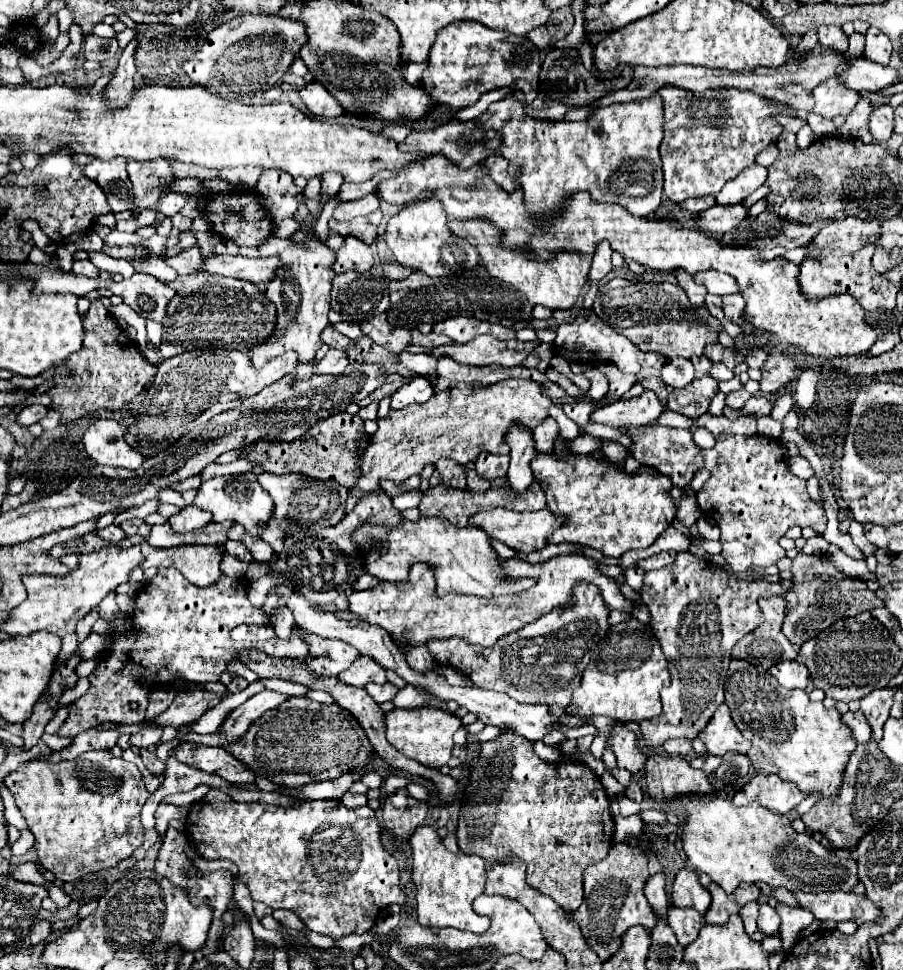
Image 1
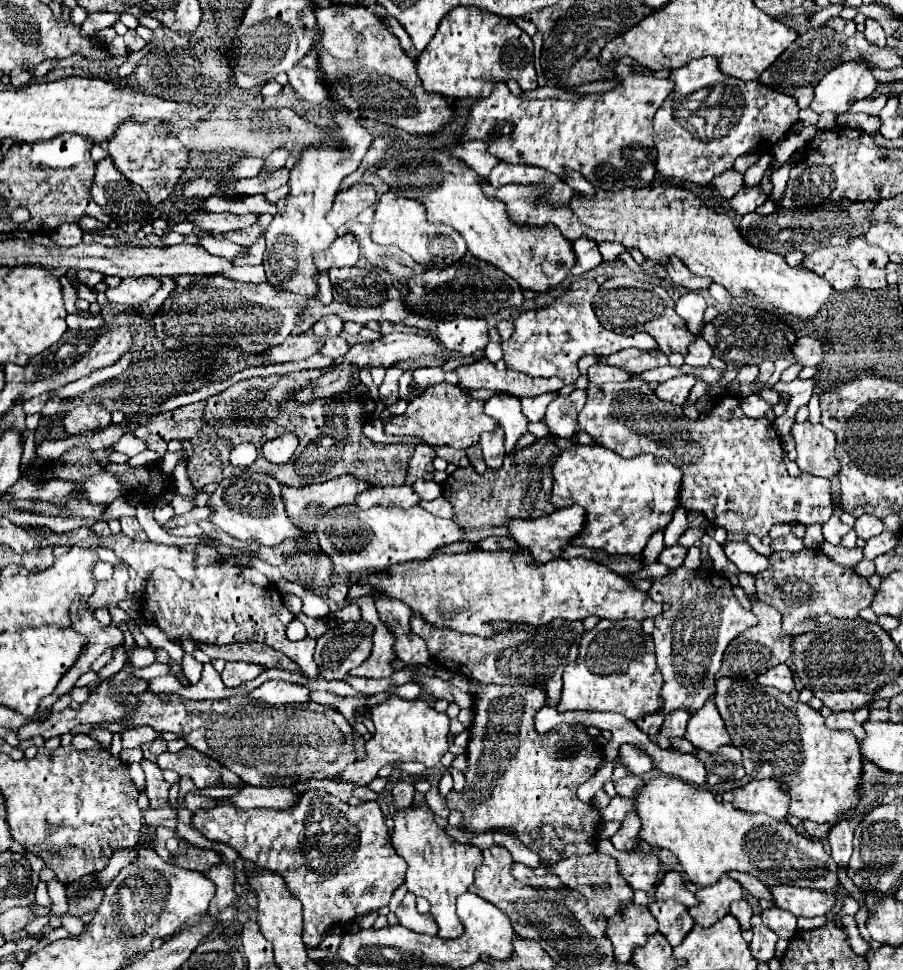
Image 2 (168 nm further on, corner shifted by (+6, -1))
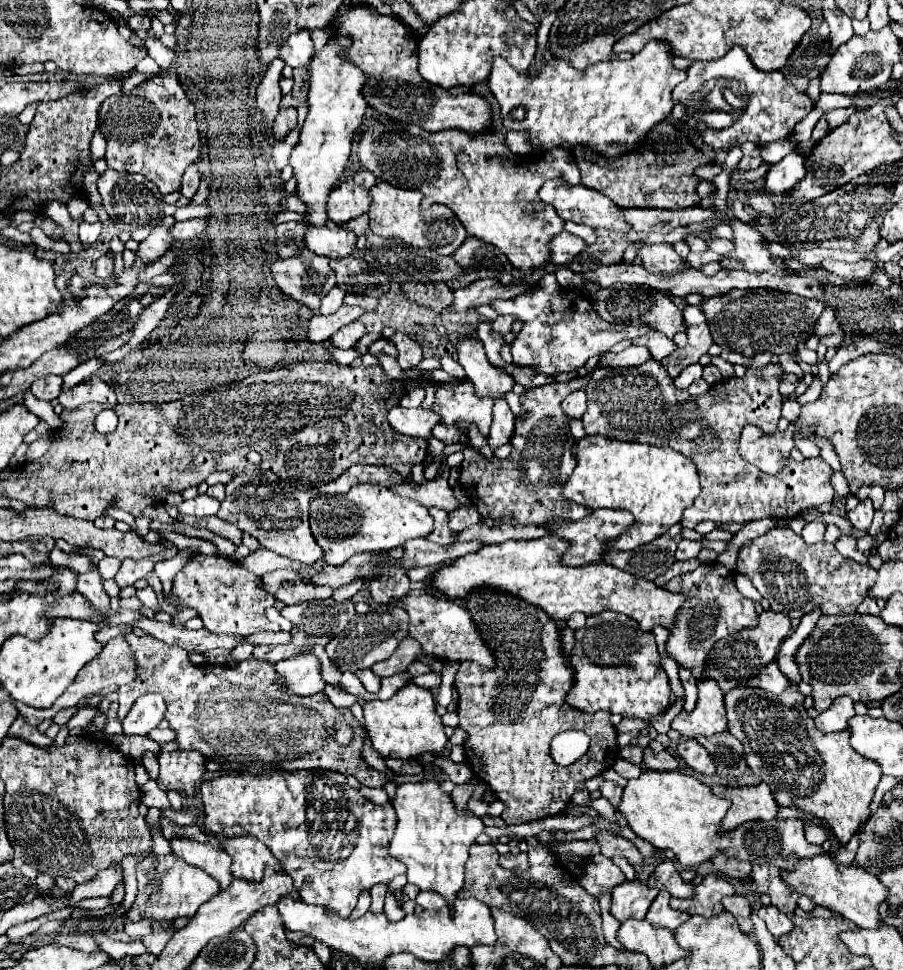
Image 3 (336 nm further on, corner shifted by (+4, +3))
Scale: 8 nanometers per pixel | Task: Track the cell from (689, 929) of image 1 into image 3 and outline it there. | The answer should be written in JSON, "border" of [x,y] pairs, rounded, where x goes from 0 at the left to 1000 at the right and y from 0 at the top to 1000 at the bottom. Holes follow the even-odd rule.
{"border":[[[732,918],[728,922],[728,926],[723,928],[723,932],[719,934],[719,940],[717,940],[714,948],[719,948],[725,955],[734,955],[734,957],[741,957],[741,959],[750,959],[756,951],[763,948],[763,942],[752,940],[752,938],[745,938],[741,934],[741,926],[743,926],[741,920]]]}

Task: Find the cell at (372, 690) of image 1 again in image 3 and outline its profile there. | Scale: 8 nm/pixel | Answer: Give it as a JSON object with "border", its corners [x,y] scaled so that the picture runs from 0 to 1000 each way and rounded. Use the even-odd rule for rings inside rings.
{"border":[[[398,691],[398,693],[395,693],[395,699],[404,705],[404,709],[406,709],[409,713],[417,713],[420,707],[422,707],[422,699],[417,699],[411,691]]]}

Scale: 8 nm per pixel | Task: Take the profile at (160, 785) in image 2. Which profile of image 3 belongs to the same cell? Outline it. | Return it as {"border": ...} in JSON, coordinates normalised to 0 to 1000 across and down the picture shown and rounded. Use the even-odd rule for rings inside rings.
{"border":[[[161,775],[158,777],[158,790],[161,790],[161,794],[165,796],[165,800],[172,804],[174,800],[176,800],[176,786],[174,786],[174,779],[169,777],[169,775]]]}

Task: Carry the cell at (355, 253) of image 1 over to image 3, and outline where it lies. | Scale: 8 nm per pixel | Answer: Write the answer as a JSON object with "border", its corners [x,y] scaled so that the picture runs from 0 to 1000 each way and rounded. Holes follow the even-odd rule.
{"border":[[[342,233],[338,239],[338,247],[336,252],[360,266],[382,266],[389,264],[393,260],[393,241],[384,239],[384,237],[364,237],[364,235],[351,235],[351,233]]]}

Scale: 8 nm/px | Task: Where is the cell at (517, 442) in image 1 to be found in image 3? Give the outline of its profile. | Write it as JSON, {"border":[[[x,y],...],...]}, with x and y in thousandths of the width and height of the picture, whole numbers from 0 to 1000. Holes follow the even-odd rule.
{"border":[[[511,346],[506,353],[508,373],[517,384],[517,390],[526,396],[526,404],[530,410],[553,412],[559,404],[564,404],[570,392],[557,381],[548,379],[537,365],[535,353],[530,348]]]}

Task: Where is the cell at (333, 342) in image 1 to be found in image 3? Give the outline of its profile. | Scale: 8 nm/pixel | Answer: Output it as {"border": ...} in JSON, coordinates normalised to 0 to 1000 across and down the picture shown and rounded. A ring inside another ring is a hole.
{"border":[[[369,295],[367,297],[367,301],[355,309],[355,324],[367,324],[367,322],[371,322],[378,313],[380,313],[380,305],[382,305],[382,301],[375,297],[375,295]]]}

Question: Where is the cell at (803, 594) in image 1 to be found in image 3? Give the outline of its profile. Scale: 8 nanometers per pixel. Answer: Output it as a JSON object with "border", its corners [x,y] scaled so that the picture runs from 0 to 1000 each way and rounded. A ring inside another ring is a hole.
{"border":[[[856,542],[845,553],[821,563],[816,575],[816,590],[827,594],[834,604],[852,619],[854,629],[885,639],[889,633],[909,627],[911,633],[947,633],[947,627],[969,602],[971,588],[962,581],[951,581],[927,569],[922,561],[894,561],[885,551],[872,542]]]}

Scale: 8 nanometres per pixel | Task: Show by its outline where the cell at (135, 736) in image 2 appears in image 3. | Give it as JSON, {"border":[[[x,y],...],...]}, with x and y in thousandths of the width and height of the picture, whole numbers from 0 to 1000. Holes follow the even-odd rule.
{"border":[[[158,715],[150,722],[147,730],[136,742],[138,757],[161,759],[165,753],[174,751],[183,736],[183,724],[178,715]]]}

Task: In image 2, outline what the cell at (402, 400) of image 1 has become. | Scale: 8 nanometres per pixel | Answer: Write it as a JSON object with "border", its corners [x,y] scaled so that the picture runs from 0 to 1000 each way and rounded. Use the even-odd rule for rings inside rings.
{"border":[[[464,379],[457,384],[457,400],[455,402],[466,402],[471,404],[473,400],[486,396],[493,390],[488,379]]]}

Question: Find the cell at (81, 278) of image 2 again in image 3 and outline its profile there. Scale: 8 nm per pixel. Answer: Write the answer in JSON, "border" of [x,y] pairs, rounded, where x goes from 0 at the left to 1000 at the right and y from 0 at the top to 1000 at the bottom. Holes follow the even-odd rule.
{"border":[[[121,262],[112,264],[112,266],[105,270],[105,282],[107,282],[107,287],[110,287],[112,291],[121,289],[121,285],[125,282],[125,266],[123,266]]]}

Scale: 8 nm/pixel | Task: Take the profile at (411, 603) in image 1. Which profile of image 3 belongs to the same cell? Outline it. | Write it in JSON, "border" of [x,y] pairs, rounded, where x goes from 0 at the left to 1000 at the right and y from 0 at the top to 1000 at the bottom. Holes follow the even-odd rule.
{"border":[[[604,553],[595,557],[561,557],[557,561],[535,563],[530,569],[515,571],[502,584],[484,588],[471,602],[482,608],[491,608],[497,619],[515,616],[524,606],[542,604],[557,610],[566,610],[586,623],[601,627],[612,639],[628,639],[635,631],[646,631],[648,635],[663,633],[668,629],[688,631],[708,641],[710,652],[721,652],[723,645],[734,645],[743,649],[750,643],[750,631],[761,619],[759,612],[745,612],[736,606],[725,604],[725,600],[710,598],[697,590],[679,586],[677,581],[648,581],[648,584],[626,584],[621,581],[621,569],[630,565],[619,553]]]}

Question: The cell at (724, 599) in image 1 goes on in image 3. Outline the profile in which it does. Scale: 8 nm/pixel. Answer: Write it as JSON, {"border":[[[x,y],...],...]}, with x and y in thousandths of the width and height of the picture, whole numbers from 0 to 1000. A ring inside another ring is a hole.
{"border":[[[785,579],[776,581],[772,588],[761,590],[756,594],[745,596],[743,600],[736,602],[741,610],[756,610],[761,612],[761,621],[756,623],[752,631],[752,641],[743,649],[741,662],[739,662],[739,672],[748,676],[750,685],[765,689],[770,699],[779,699],[779,687],[783,680],[785,670],[790,664],[812,652],[818,652],[821,647],[838,645],[838,631],[836,631],[836,621],[825,616],[816,604],[814,604],[814,592],[798,584],[796,579]]]}

